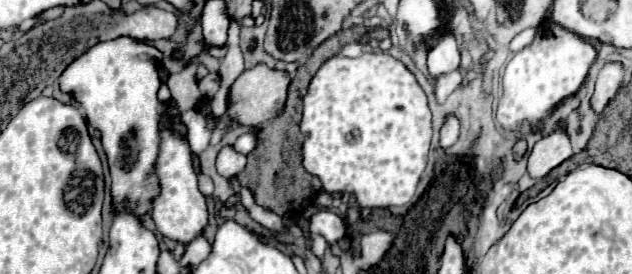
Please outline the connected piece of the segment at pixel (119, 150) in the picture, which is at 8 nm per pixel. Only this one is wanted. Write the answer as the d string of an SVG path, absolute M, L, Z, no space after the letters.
M123 36L117 40L95 44L87 54L83 54L73 64L69 64L59 78L61 90L71 94L85 110L85 116L91 122L91 126L101 130L100 138L113 178L113 186L111 186L113 204L129 202L133 214L149 212L151 200L159 194L159 182L155 176L155 160L159 154L159 118L161 118L159 98L157 98L157 90L161 86L159 72L157 72L159 58L163 58L163 54L157 48L149 46L147 42L139 42Z

